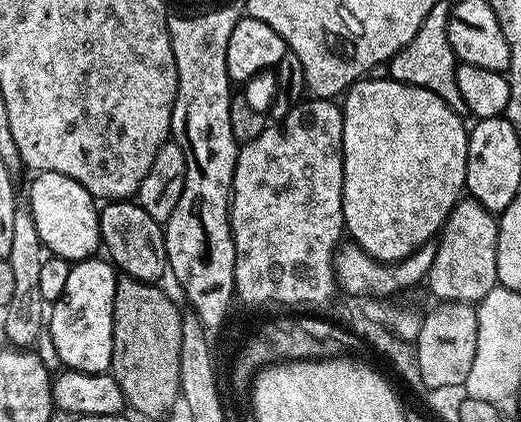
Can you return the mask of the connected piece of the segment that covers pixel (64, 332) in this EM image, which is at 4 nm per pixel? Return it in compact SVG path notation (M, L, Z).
M90 257L74 262L71 277L67 277L67 289L52 304L47 315L47 335L53 338L53 347L66 368L86 371L92 375L108 372L113 366L113 302L117 292L118 272L108 258Z

